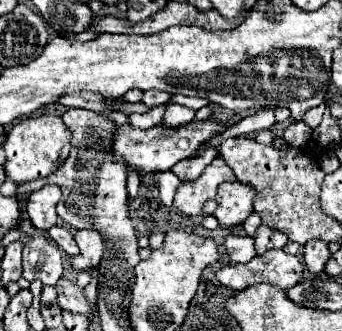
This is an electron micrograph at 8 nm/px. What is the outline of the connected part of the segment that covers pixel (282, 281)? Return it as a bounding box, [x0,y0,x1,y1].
[216,249,304,291]

